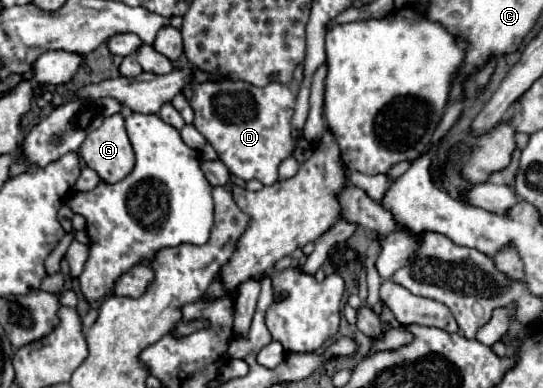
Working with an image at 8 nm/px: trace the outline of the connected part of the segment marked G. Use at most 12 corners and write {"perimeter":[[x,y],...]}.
{"perimeter":[[123,115],[107,117],[79,155],[107,183],[127,177],[135,153]]}

